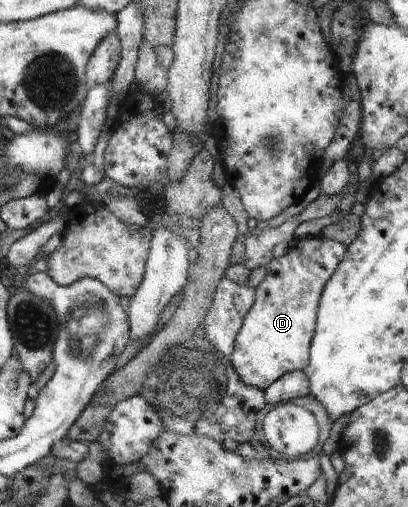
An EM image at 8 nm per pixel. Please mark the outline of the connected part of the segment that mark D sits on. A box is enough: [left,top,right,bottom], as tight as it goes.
[230,235,347,390]

